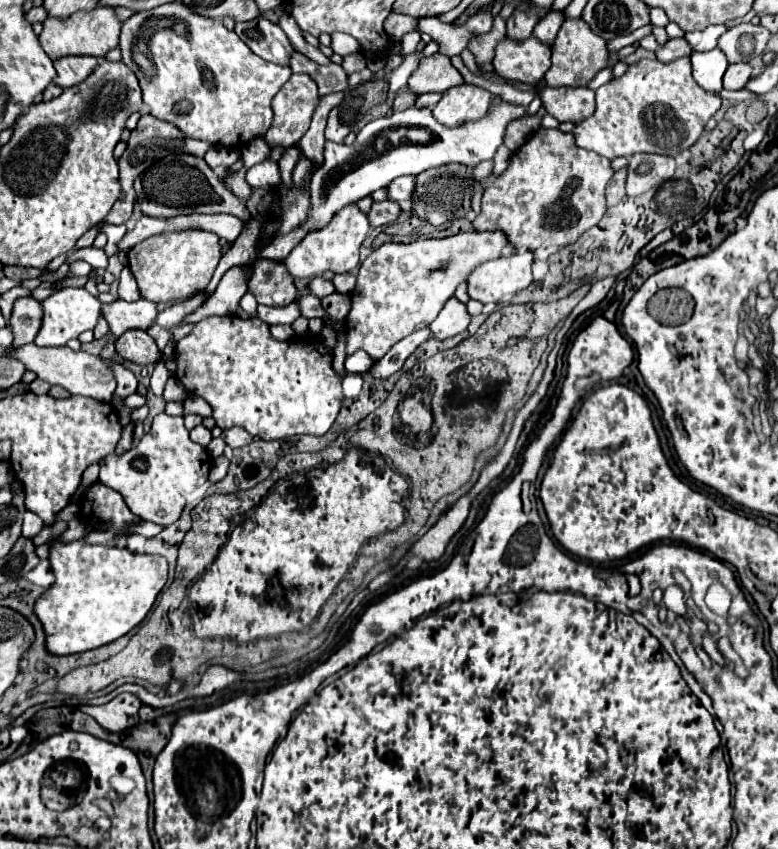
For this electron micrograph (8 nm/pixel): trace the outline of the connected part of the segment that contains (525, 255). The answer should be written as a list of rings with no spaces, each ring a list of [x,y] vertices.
[[[515,252],[499,260],[489,260],[477,266],[467,278],[469,296],[483,304],[507,300],[531,286],[531,266],[533,252]]]

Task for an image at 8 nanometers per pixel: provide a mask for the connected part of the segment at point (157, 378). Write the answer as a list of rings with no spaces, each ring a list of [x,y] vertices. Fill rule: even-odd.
[[[163,362],[155,364],[153,376],[151,376],[151,392],[157,396],[163,396],[163,388],[169,378],[171,378],[171,372],[167,370],[167,366],[163,366]]]

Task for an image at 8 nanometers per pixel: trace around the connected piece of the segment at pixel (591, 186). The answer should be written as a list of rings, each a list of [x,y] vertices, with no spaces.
[[[539,128],[511,156],[503,176],[483,180],[481,211],[473,228],[503,230],[515,248],[527,250],[573,244],[607,212],[605,188],[613,172],[611,160],[575,146],[573,134]]]

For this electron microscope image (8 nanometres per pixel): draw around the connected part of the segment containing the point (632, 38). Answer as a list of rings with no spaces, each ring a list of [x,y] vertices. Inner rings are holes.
[[[649,24],[649,26],[641,27],[631,34],[621,34],[621,36],[617,36],[617,38],[607,42],[608,48],[611,52],[617,52],[617,50],[620,50],[625,46],[632,45],[636,41],[640,41],[643,36],[651,34],[652,30],[653,25]]]

